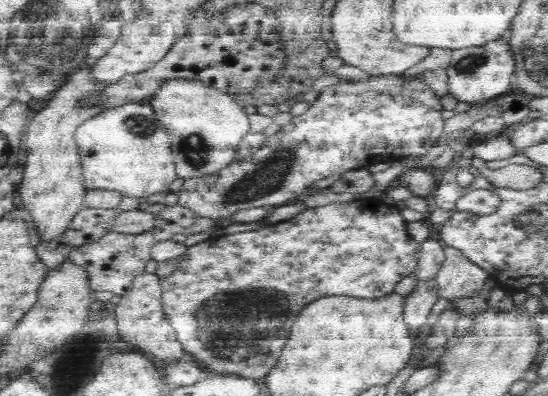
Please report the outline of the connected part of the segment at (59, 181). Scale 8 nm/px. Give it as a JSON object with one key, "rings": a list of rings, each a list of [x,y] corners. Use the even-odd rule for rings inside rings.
{"rings":[[[90,65],[89,68],[80,69],[73,74],[70,80],[55,92],[50,102],[37,110],[26,126],[24,149],[30,154],[26,158],[26,168],[20,166],[24,174],[22,180],[17,182],[16,191],[20,196],[20,206],[31,218],[32,245],[35,250],[39,245],[54,242],[66,233],[76,214],[84,209],[85,194],[88,190],[80,174],[81,162],[76,145],[72,142],[72,134],[80,122],[84,122],[84,119],[90,118],[92,114],[98,114],[100,110],[77,108],[77,102],[84,93],[106,84],[90,78],[89,70]]]}

